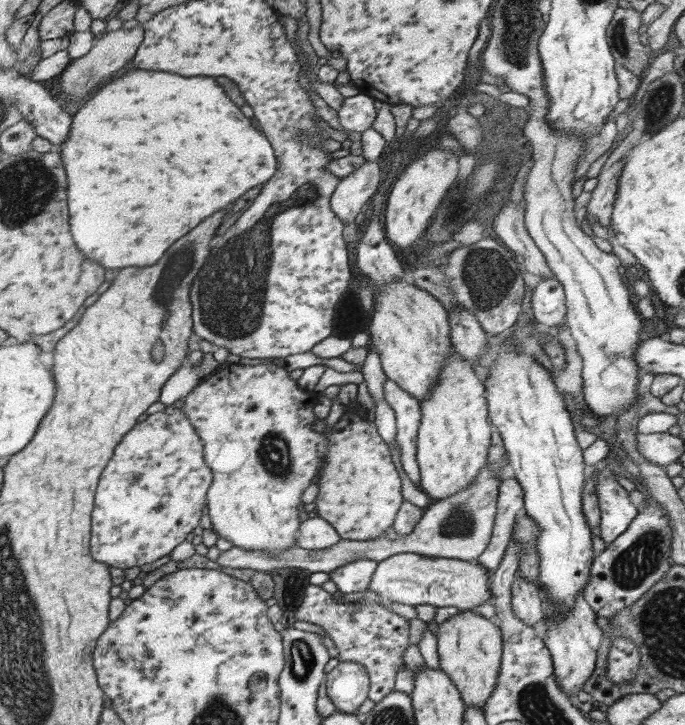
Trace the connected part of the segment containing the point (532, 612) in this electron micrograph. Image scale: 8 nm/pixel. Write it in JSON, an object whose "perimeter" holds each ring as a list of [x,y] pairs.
{"perimeter":[[[515,574],[511,584],[513,613],[524,623],[534,626],[545,618],[545,606],[541,591],[527,578]]]}

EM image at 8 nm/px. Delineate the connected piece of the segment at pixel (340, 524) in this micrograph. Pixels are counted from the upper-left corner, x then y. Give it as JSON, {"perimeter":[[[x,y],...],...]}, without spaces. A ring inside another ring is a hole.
{"perimeter":[[[349,407],[343,412],[338,422],[327,433],[327,455],[317,476],[318,496],[316,512],[327,520],[344,540],[370,540],[382,537],[393,525],[397,512],[402,505],[402,481],[392,461],[389,446],[382,440],[375,422],[368,419],[364,409]]]}

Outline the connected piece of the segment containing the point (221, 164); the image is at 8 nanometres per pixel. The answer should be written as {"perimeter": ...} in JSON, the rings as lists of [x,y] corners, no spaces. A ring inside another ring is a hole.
{"perimeter":[[[134,69],[108,81],[72,115],[66,140],[55,148],[62,154],[61,159],[68,174],[70,226],[72,226],[74,242],[78,244],[78,248],[84,252],[86,258],[96,261],[105,270],[111,269],[117,272],[122,268],[153,266],[188,230],[198,226],[204,218],[218,212],[226,204],[240,198],[250,188],[266,183],[277,169],[277,158],[271,142],[250,124],[250,120],[238,110],[234,102],[230,102],[230,98],[212,78],[200,78],[200,76],[184,78],[170,72],[146,72],[144,69]]]}

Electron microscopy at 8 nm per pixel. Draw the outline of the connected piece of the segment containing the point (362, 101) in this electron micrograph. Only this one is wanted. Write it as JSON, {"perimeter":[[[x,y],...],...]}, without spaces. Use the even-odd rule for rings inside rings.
{"perimeter":[[[366,93],[346,97],[337,114],[338,122],[346,131],[364,132],[373,125],[376,118],[375,99]]]}

